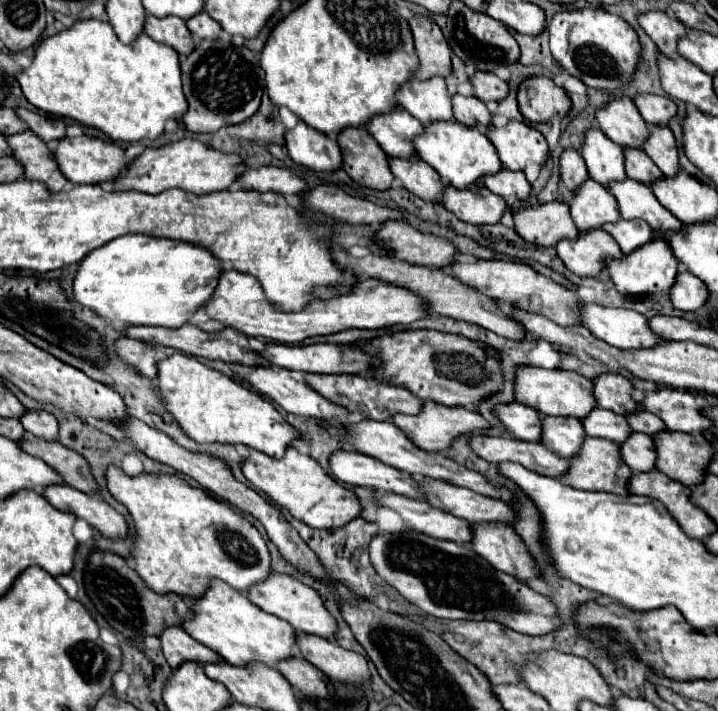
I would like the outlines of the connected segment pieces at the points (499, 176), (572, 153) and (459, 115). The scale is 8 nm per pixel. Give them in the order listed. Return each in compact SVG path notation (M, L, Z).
M501 168L495 174L485 174L481 180L491 192L503 196L505 200L509 200L509 196L515 196L519 200L529 200L531 196L531 184L527 182L523 172Z
M575 148L563 150L563 154L559 158L559 170L561 170L561 182L569 190L577 190L587 178L585 162L581 160L581 154Z
M455 94L451 98L453 102L453 118L465 126L471 126L471 128L487 128L491 124L491 112L487 110L487 106L477 100L475 96L461 96L461 94Z

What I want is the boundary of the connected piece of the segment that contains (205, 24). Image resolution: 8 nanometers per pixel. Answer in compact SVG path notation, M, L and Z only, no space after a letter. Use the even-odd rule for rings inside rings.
M199 12L199 16L193 16L187 20L187 28L195 38L209 38L215 40L217 32L221 32L221 26L205 12Z

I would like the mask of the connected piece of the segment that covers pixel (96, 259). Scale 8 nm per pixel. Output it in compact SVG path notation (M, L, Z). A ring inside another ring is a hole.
M119 236L117 240L105 244L105 248L97 248L97 252L91 252L85 260L81 260L73 282L73 292L79 304L91 308L111 324L127 322L133 326L179 328L187 324L189 318L213 296L221 272L221 262L203 246L155 236Z

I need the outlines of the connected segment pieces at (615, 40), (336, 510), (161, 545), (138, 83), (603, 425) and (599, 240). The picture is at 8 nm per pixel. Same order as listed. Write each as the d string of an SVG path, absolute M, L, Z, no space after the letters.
M603 8L563 10L549 22L549 34L553 58L589 88L613 92L633 78L641 46L635 30L623 18Z
M289 448L281 460L249 450L249 456L243 464L243 474L253 486L263 490L271 500L275 500L279 506L285 506L297 520L305 522L311 528L341 528L351 520L359 518L363 510L353 490L333 480L319 466L319 462L315 462L307 454L297 452L295 448Z
M111 464L105 478L111 496L129 510L135 522L137 536L129 556L135 572L153 592L175 592L191 602L203 594L211 578L221 578L235 590L247 590L271 572L267 544L257 528L229 504L189 486L177 474L129 476Z
M77 20L71 28L61 30L55 36L43 38L31 60L31 66L21 70L17 82L25 98L39 110L77 120L85 126L99 128L115 142L139 142L143 138L155 140L163 134L169 118L179 120L187 108L187 100L181 90L179 58L167 44L157 44L153 38L141 34L131 44L121 44L105 20Z
M595 408L581 422L585 426L587 436L605 438L605 440L611 440L611 442L617 442L617 444L623 444L633 434L633 430L631 430L631 426L629 426L625 416L609 412L609 410L603 410L603 408Z
M603 230L579 232L575 240L561 240L557 244L557 256L577 276L601 276L601 256L621 256L617 242Z

